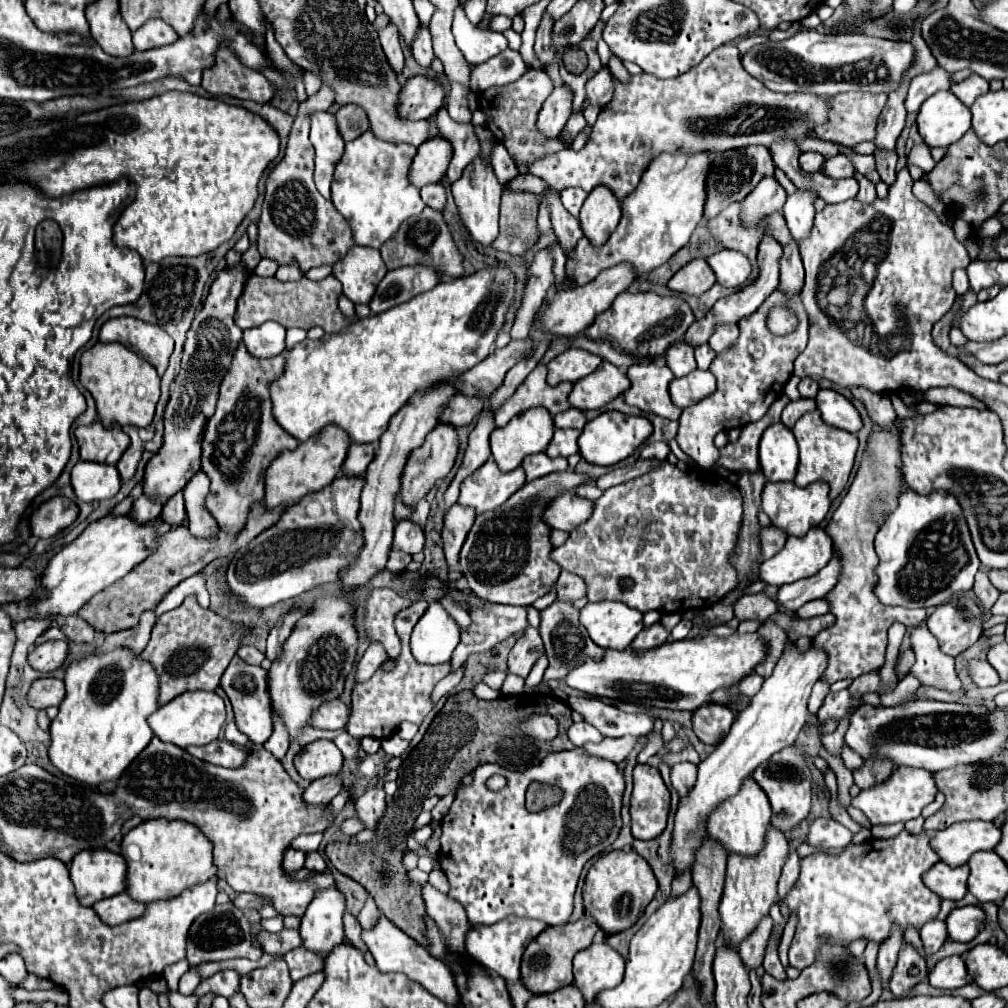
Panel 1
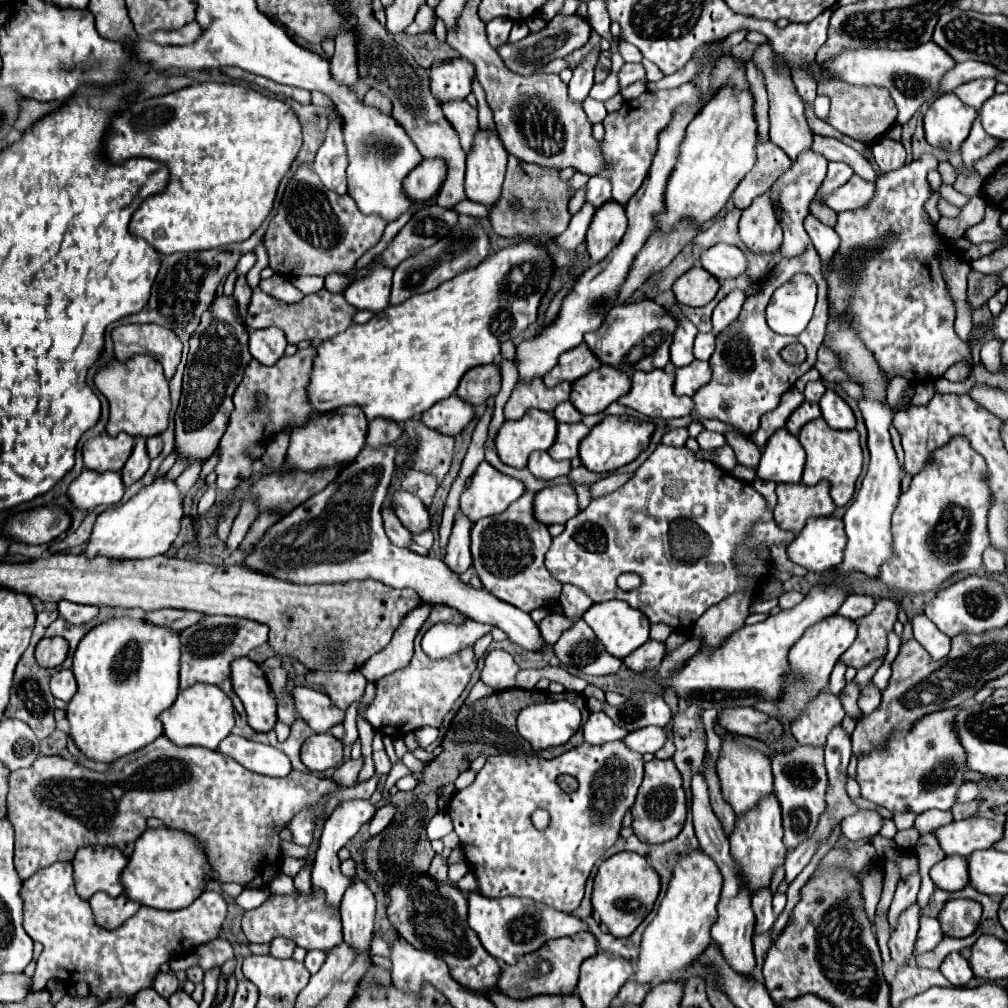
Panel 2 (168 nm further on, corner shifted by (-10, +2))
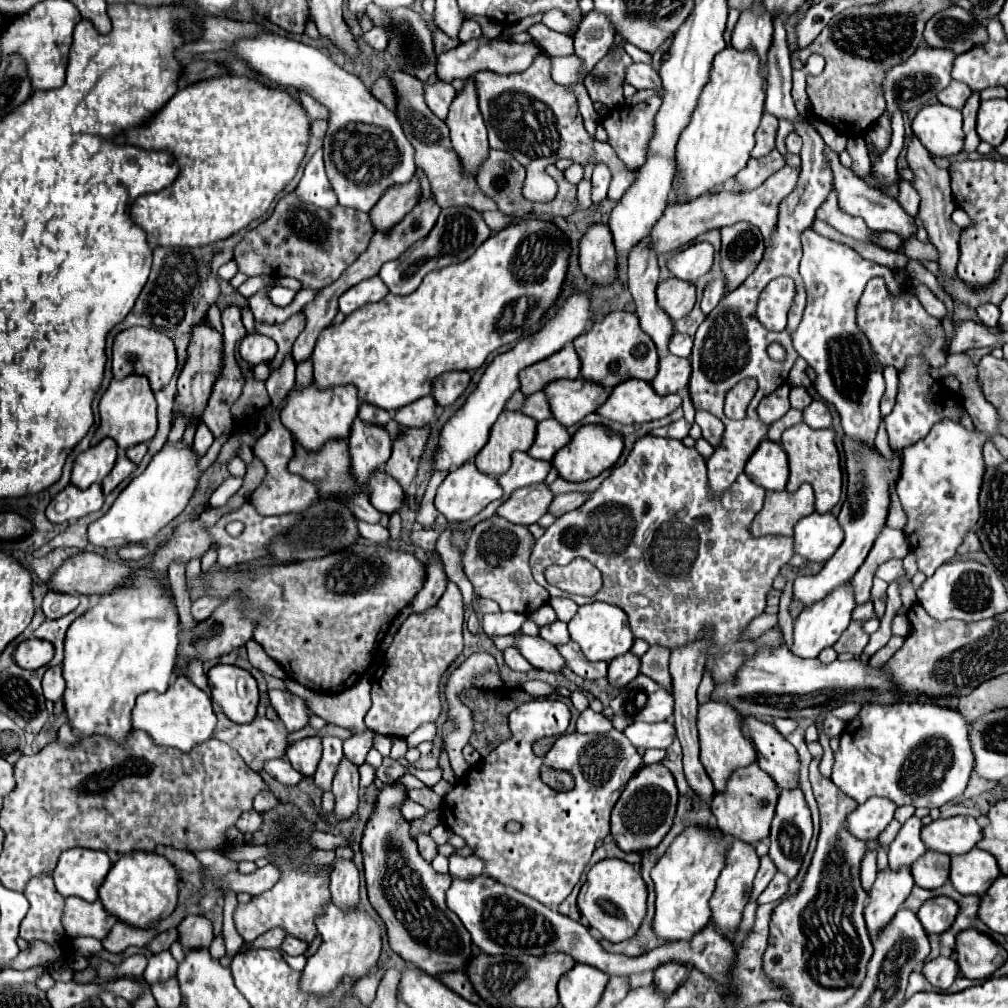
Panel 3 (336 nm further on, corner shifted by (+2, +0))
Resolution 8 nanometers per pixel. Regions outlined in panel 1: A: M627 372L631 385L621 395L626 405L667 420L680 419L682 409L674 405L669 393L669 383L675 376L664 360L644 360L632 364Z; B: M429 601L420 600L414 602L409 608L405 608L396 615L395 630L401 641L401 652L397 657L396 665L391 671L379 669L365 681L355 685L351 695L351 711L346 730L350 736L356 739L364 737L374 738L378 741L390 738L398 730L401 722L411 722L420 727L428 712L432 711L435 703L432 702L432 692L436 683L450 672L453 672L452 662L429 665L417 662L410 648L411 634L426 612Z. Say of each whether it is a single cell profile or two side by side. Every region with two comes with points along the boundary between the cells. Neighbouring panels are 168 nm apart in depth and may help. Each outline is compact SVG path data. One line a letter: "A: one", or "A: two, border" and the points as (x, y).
A: one
B: one

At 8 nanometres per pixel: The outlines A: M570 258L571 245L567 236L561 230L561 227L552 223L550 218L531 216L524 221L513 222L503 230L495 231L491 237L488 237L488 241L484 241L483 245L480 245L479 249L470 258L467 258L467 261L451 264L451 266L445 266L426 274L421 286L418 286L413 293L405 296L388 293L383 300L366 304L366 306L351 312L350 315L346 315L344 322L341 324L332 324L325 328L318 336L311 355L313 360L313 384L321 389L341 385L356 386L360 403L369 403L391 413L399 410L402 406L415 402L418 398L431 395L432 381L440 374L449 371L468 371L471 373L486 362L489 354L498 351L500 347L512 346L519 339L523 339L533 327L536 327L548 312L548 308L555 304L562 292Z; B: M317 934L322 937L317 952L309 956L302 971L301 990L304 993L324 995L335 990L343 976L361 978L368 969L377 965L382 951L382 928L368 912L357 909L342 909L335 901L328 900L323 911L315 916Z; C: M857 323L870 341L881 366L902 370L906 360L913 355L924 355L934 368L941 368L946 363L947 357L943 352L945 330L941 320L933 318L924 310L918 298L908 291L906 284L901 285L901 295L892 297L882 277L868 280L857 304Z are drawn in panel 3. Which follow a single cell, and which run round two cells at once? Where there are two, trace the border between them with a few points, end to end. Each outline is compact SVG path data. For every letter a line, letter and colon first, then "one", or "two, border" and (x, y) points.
A: one
B: one
C: one

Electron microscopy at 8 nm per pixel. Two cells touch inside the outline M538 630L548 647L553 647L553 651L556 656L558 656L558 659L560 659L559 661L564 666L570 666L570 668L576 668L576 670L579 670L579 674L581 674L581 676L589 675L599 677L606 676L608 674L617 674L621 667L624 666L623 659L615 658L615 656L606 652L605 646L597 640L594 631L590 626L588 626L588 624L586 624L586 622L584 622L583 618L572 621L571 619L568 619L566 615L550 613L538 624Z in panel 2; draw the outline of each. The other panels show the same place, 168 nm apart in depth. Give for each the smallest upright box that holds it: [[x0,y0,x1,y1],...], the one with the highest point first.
[[538,613,573,647],[553,618,624,676]]

